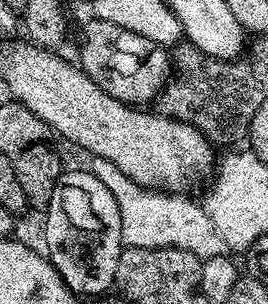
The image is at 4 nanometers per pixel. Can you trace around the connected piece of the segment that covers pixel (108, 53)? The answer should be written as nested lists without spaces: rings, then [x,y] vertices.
[[[95,16],[89,19],[80,34],[80,69],[86,72],[86,76],[90,76],[90,80],[94,80],[94,84],[98,84],[98,88],[102,88],[102,92],[114,96],[119,102],[127,102],[137,108],[148,104],[144,102],[155,103],[174,74],[174,62],[169,51],[154,40],[146,40],[146,36],[138,36],[138,32],[130,32],[118,24],[110,24],[110,20]]]

